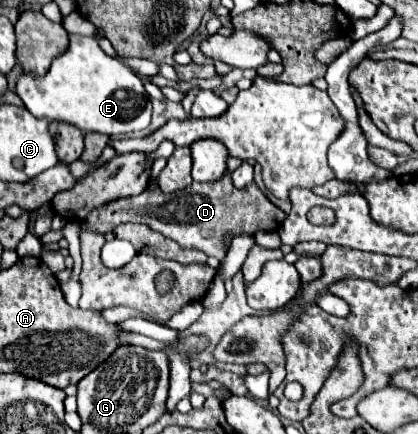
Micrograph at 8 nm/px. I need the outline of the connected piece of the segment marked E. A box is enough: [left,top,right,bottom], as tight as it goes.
[16,35,152,135]

